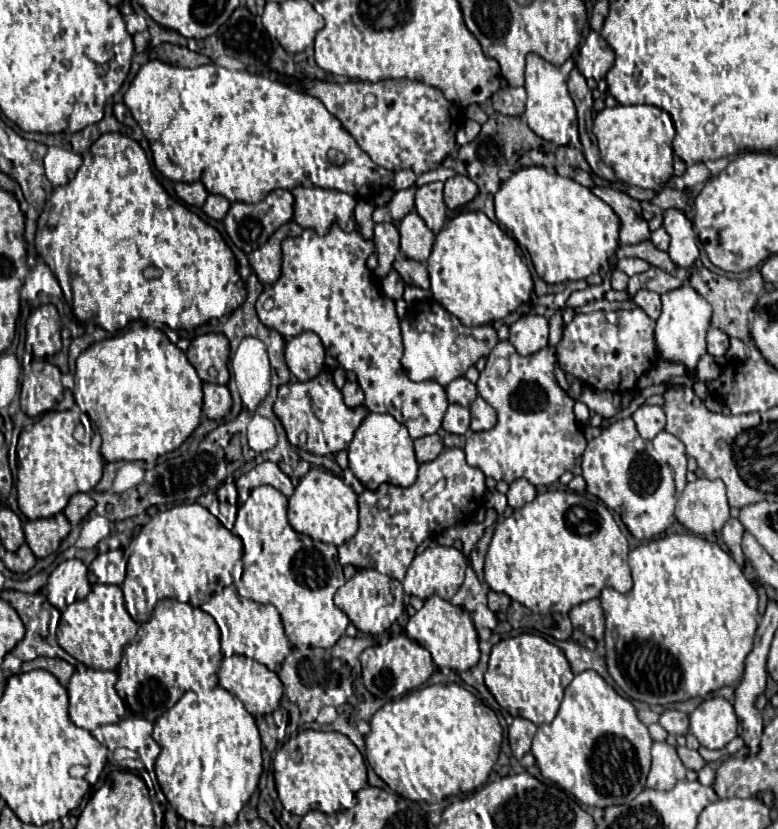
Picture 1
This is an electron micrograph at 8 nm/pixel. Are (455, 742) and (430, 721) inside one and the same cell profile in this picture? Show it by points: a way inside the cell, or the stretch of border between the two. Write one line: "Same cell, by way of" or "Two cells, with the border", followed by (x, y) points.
Same cell, by way of (442, 733)

